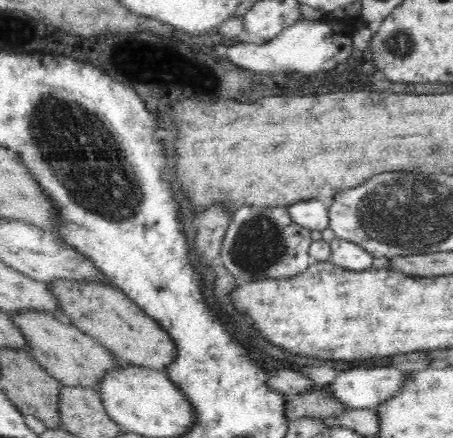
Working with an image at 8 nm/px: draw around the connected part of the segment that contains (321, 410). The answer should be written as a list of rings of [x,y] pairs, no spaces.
[[[314,388],[296,395],[291,401],[286,401],[285,416],[289,422],[302,418],[319,418],[327,421],[337,418],[348,409],[349,407],[333,399],[326,388]]]

